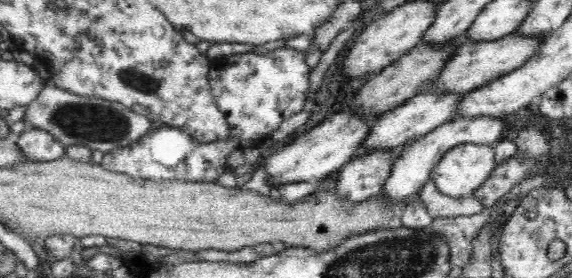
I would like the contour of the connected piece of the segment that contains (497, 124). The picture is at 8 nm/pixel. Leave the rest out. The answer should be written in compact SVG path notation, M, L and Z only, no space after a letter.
M465 115L465 117L451 119L451 121L440 125L437 129L426 133L404 147L401 157L398 157L392 163L392 170L387 183L385 183L383 193L385 193L385 196L389 196L388 199L393 201L399 201L399 199L419 194L430 178L437 162L452 146L465 145L466 143L494 146L503 137L506 137L503 135L504 131L507 131L506 127L505 117L493 117L492 115L479 115L479 117Z

